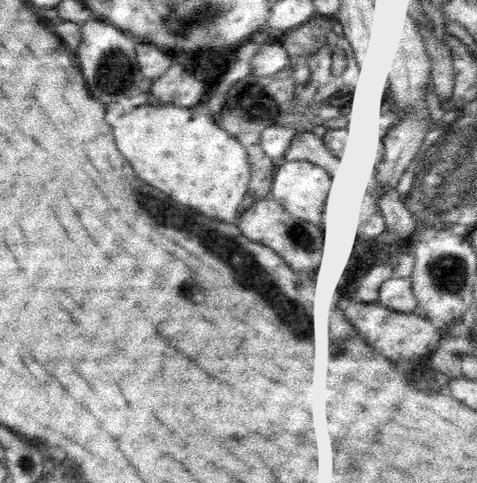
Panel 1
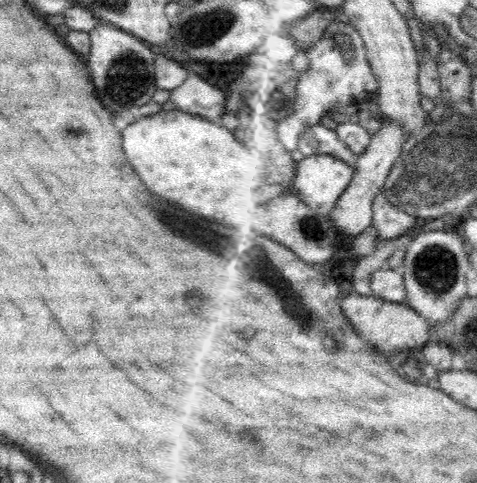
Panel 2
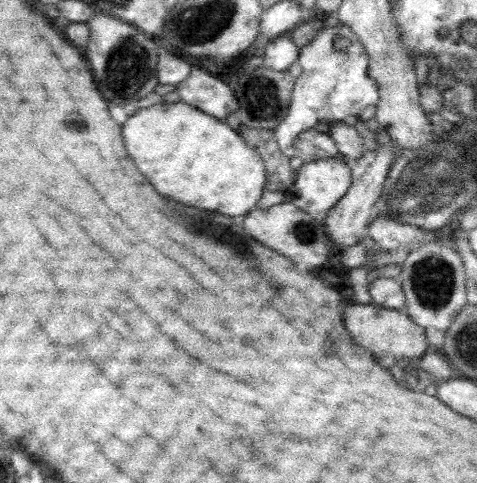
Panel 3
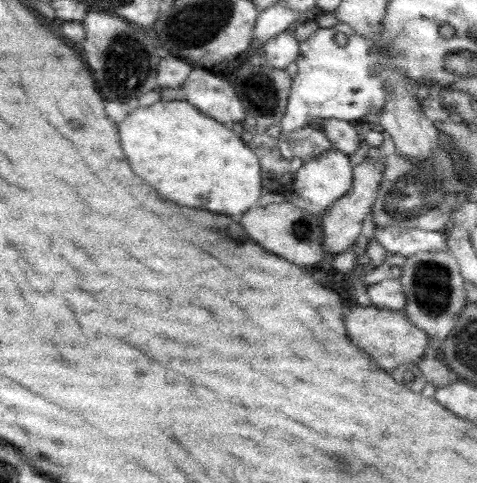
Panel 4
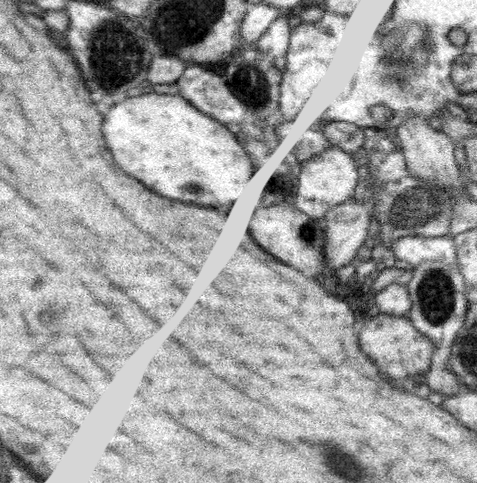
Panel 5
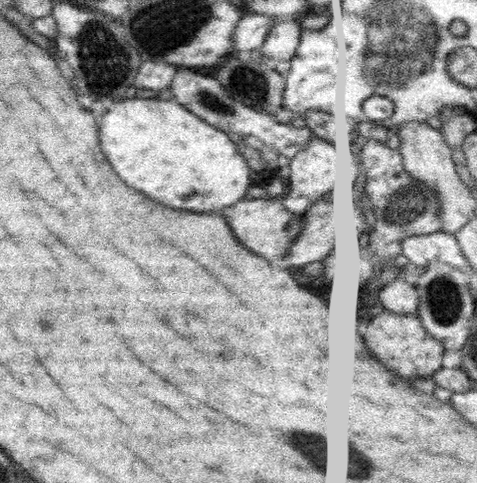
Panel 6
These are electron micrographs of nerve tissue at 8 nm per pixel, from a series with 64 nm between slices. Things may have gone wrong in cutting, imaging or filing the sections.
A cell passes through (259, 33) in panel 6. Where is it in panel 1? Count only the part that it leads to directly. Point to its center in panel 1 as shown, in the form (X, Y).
(296, 9)

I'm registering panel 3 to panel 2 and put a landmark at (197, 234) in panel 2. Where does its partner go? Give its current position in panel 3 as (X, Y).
(199, 227)

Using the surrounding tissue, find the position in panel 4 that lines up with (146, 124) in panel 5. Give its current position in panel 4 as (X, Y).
(158, 132)

